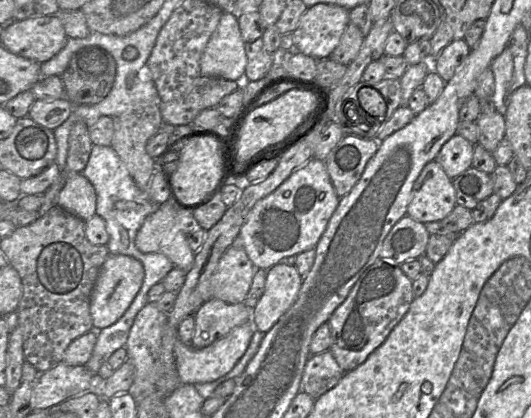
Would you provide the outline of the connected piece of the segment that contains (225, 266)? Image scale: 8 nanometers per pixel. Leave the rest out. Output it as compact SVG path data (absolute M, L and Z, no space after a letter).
M238 243L228 248L211 277L211 298L229 304L243 303L250 290L256 267Z

